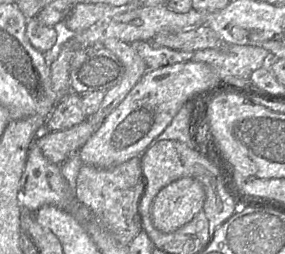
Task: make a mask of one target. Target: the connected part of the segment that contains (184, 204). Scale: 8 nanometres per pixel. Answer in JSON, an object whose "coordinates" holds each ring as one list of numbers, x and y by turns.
{"coordinates":[[180,178,160,190,151,206,154,227,163,233,171,233,203,210,205,192,194,178]]}

